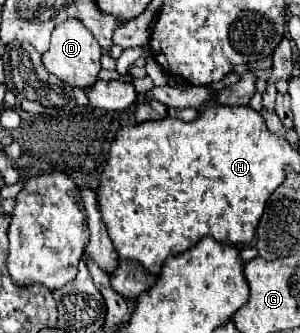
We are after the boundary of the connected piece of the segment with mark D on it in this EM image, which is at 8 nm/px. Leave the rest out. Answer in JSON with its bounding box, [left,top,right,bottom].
[43,20,101,90]

